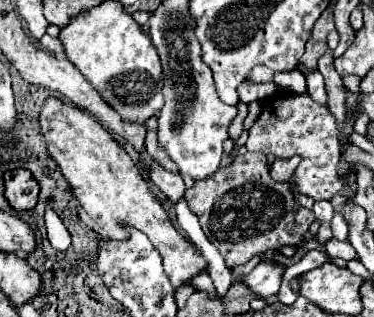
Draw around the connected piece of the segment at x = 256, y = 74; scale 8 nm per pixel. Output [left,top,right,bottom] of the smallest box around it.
[249,66,273,84]

